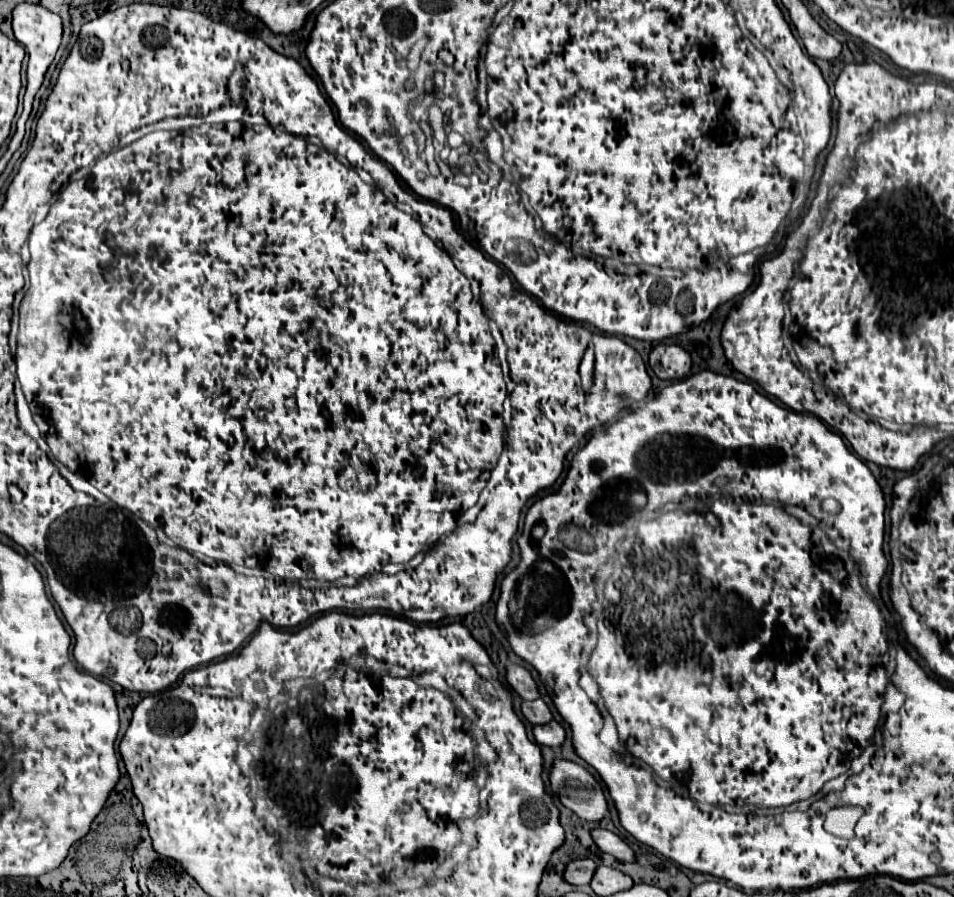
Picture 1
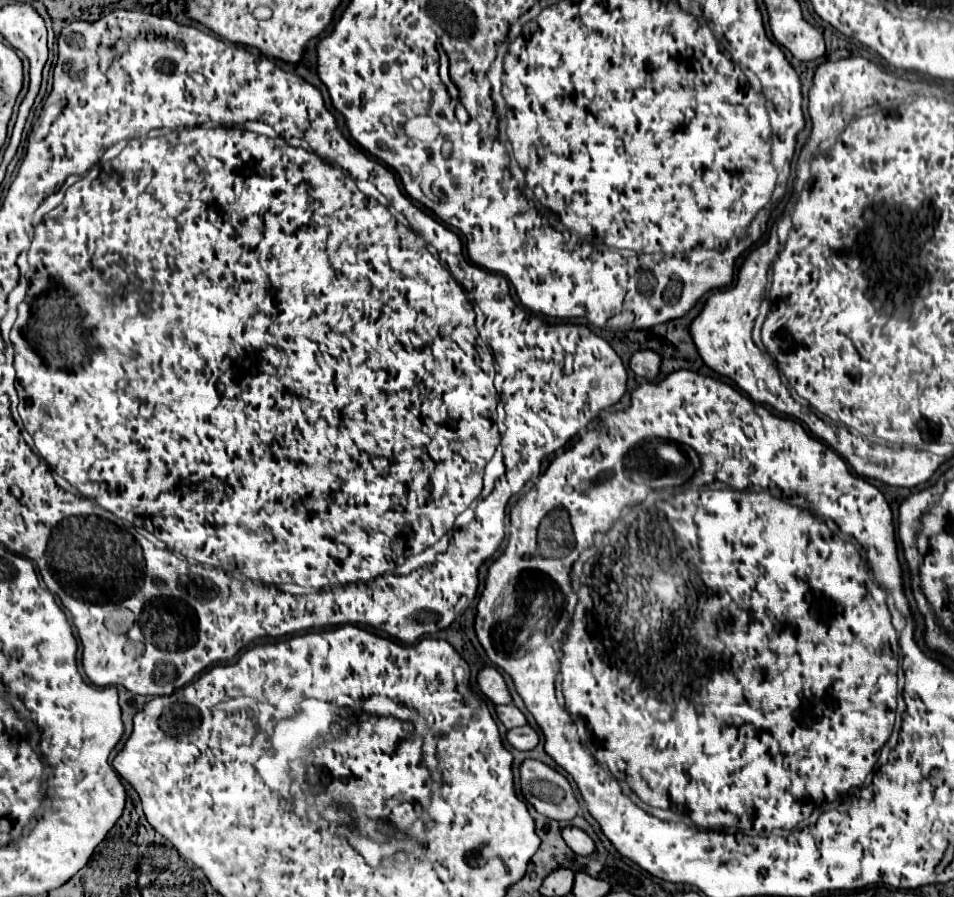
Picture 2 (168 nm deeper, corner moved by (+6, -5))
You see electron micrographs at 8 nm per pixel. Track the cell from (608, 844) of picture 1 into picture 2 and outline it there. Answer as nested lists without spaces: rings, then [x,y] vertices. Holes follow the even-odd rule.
[[[566,826],[562,830],[562,838],[566,840],[566,844],[576,852],[576,854],[582,854],[582,856],[590,856],[596,852],[596,842],[580,828],[576,826]]]

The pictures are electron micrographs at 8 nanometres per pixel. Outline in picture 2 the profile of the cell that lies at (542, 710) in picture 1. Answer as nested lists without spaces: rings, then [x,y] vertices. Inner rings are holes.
[[[508,704],[508,706],[496,706],[496,714],[498,718],[502,720],[502,724],[510,730],[510,728],[516,728],[516,726],[524,726],[528,724],[526,716],[514,706],[514,704]]]

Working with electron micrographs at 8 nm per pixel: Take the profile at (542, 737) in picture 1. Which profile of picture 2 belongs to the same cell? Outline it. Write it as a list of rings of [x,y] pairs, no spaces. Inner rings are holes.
[[[520,726],[520,728],[512,728],[508,732],[508,742],[516,750],[532,750],[532,748],[538,746],[540,736],[532,726]]]

